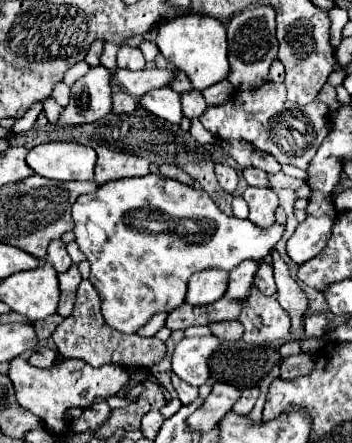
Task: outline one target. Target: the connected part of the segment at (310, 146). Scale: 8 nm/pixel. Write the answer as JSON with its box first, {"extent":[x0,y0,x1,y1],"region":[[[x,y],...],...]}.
{"extent":[201,83,329,169],"region":[[[263,83],[255,91],[239,91],[229,97],[223,105],[207,107],[201,123],[215,137],[223,141],[247,141],[263,153],[273,155],[281,165],[293,165],[299,169],[307,169],[319,143],[327,137],[327,111],[329,107],[321,101],[313,101],[309,105],[295,105],[285,97],[283,83]]]}

